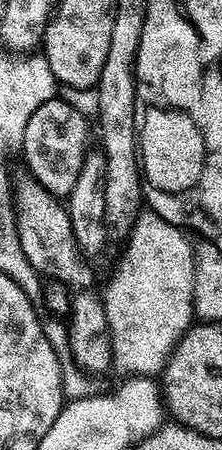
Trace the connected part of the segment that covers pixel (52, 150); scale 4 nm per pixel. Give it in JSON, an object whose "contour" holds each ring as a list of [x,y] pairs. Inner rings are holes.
{"contour":[[[57,95],[52,101],[41,103],[33,115],[29,115],[29,123],[25,123],[25,135],[23,136],[23,148],[21,156],[27,160],[27,169],[34,180],[45,187],[53,197],[66,199],[70,197],[73,186],[77,184],[77,175],[81,175],[81,163],[89,152],[87,146],[87,117],[75,105],[62,101],[62,96]]]}

